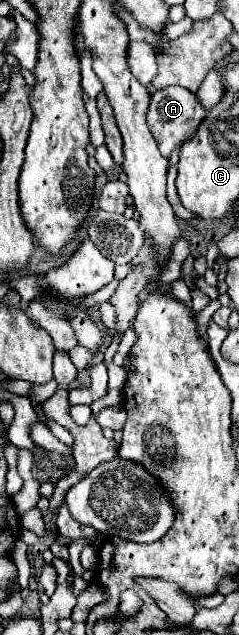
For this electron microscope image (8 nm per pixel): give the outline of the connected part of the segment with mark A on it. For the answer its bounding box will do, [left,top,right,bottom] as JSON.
[148,87,208,157]

